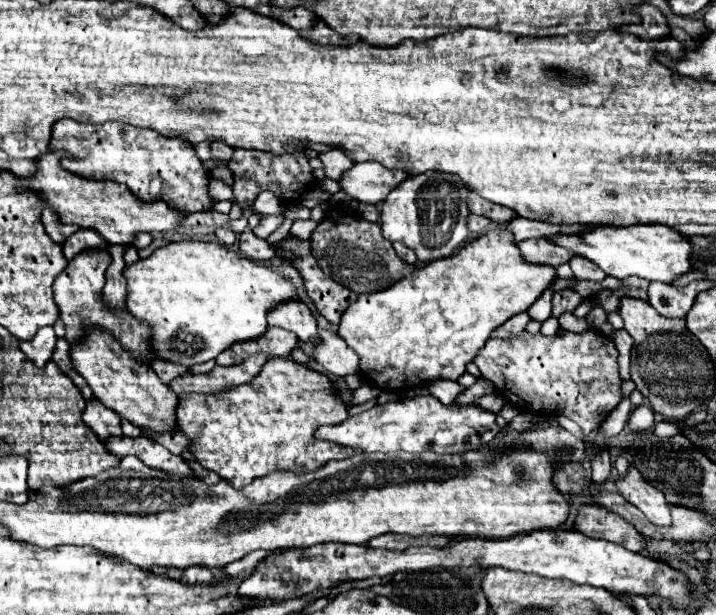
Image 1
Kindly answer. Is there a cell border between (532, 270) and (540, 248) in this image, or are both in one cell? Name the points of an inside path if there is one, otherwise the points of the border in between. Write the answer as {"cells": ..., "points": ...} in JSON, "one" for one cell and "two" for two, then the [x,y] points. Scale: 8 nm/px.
{"cells":"two","points":[[517,242],[526,261],[556,267]]}

